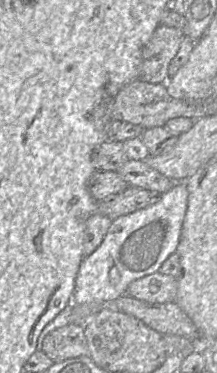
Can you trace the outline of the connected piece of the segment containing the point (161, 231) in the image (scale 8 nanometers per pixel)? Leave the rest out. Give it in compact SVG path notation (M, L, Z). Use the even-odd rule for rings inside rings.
M176 182L156 203L114 219L100 245L80 263L72 304L113 301L126 294L134 280L157 272L162 263L176 253L187 207L185 182Z

